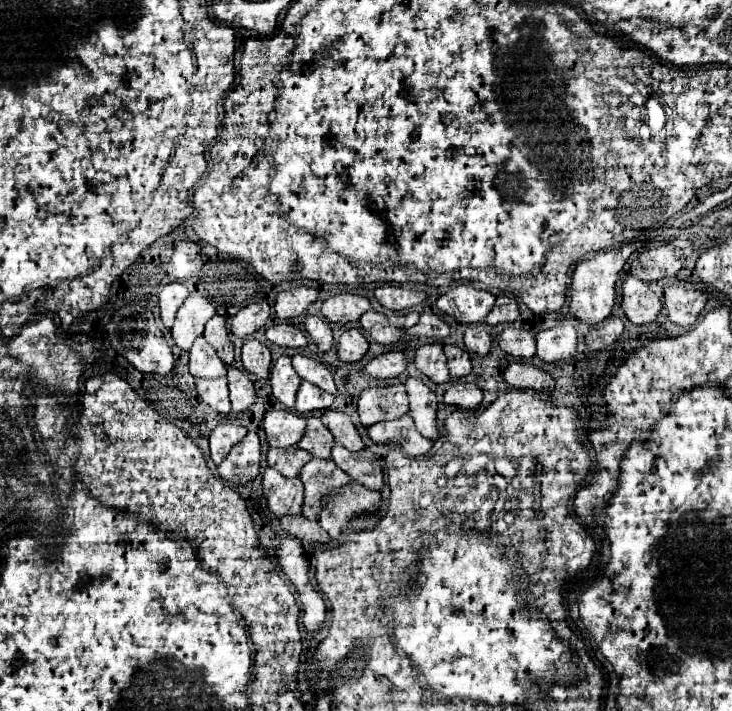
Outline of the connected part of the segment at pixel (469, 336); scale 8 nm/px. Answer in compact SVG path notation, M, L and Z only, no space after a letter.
M481 323L477 325L469 325L467 331L465 331L465 347L473 353L479 353L479 355L487 355L489 349L491 349L491 337L489 333L483 329Z

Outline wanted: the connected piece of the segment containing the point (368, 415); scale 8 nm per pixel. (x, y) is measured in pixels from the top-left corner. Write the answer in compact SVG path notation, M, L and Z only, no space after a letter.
M403 383L389 387L369 387L359 395L359 419L365 427L401 417L409 411L409 395Z

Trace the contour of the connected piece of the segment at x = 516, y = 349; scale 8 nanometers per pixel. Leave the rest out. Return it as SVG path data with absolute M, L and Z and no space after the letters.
M509 327L501 333L499 345L505 353L513 357L533 357L535 355L535 335L523 327Z

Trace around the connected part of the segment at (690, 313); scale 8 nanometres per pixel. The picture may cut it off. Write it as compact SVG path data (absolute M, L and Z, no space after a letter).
M667 287L663 297L663 309L667 317L683 327L689 327L697 321L699 313L707 303L707 295L695 289L681 289L681 287Z

